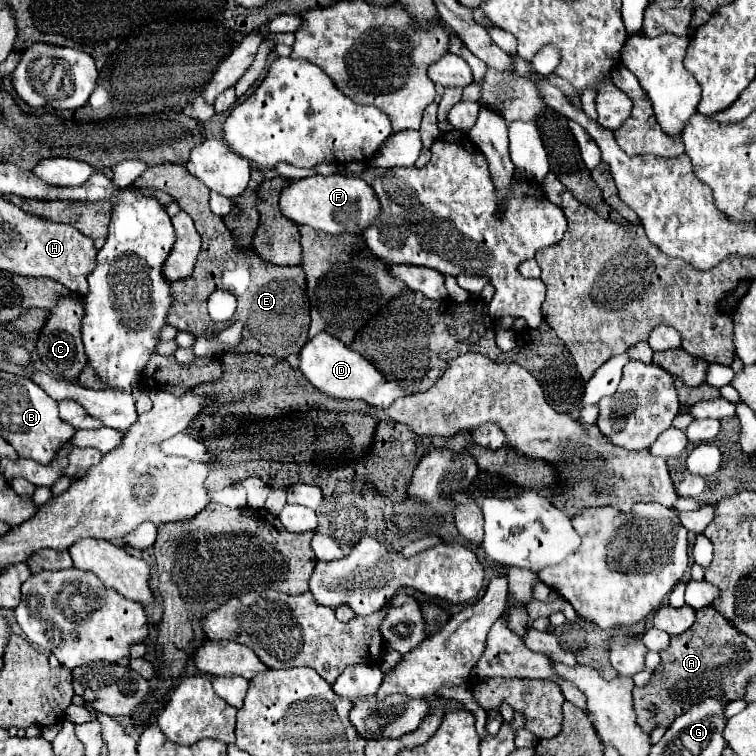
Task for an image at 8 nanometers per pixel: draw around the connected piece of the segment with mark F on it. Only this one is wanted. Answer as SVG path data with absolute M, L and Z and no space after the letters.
M314 175L292 181L292 185L282 191L280 209L298 225L310 225L312 229L332 235L362 233L380 215L380 203L374 189L364 179L354 175Z

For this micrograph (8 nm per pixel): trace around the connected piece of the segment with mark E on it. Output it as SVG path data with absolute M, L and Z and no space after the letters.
M152 165L152 167L146 167L146 171L134 181L134 185L136 187L154 187L154 189L170 193L172 199L184 211L190 213L190 217L194 219L194 225L196 225L196 229L202 237L202 251L198 255L192 277L172 283L174 305L168 313L168 323L178 327L180 331L188 331L196 337L216 335L218 331L222 331L222 325L210 325L210 315L206 311L206 301L208 301L212 291L226 289L226 291L232 291L238 299L238 309L234 313L234 319L244 323L242 351L274 355L274 357L280 357L280 359L288 359L290 355L298 355L300 347L308 341L308 327L310 327L310 303L308 303L308 295L306 295L306 279L304 279L306 273L304 273L302 265L278 267L278 265L266 263L256 251L252 251L252 247L238 247L232 231L228 231L228 227L224 227L224 217L218 217L210 211L210 205L208 205L210 191L208 191L208 187L200 179L196 179L186 167L180 167L180 165Z

